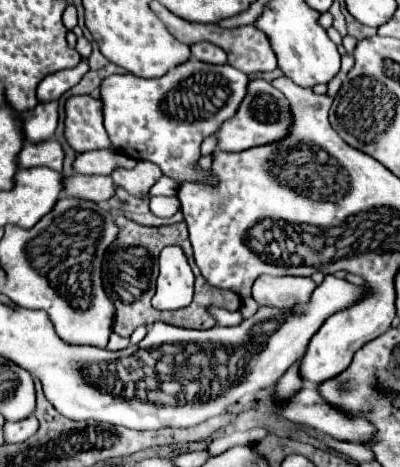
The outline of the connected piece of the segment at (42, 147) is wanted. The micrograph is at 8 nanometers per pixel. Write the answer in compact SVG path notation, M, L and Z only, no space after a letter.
M50 139L48 143L24 143L20 155L18 155L18 167L20 169L32 169L32 167L48 167L56 173L62 173L62 159L64 151L56 139Z

